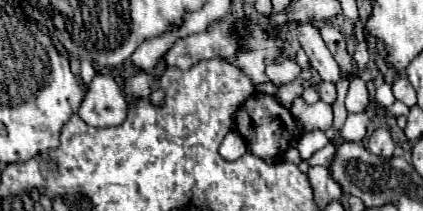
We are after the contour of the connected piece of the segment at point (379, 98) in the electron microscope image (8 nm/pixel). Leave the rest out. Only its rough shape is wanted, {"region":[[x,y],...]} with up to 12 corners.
{"region":[[380,85],[374,101],[388,107],[396,101],[390,85]]}

